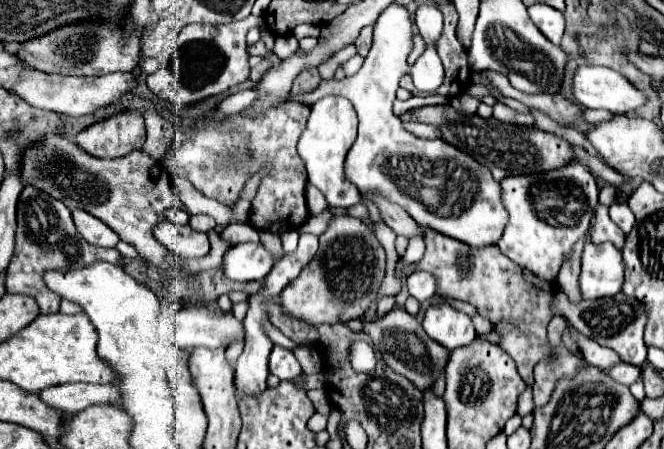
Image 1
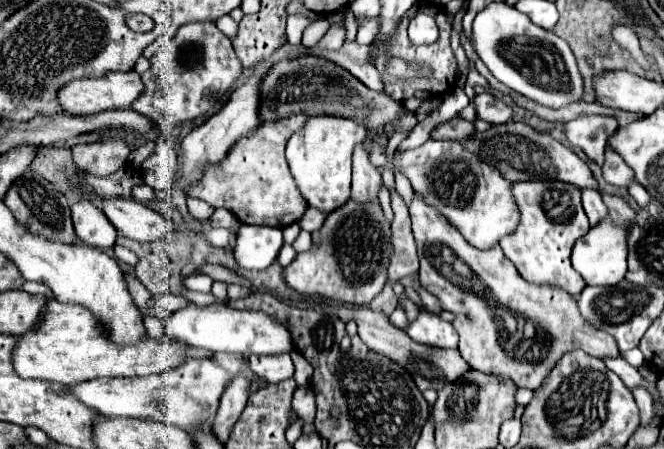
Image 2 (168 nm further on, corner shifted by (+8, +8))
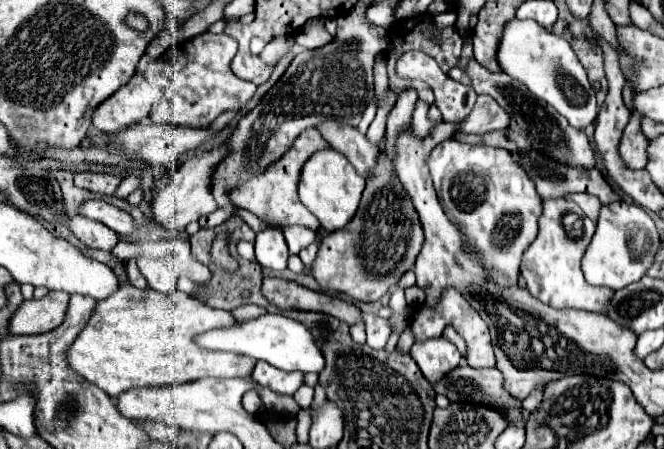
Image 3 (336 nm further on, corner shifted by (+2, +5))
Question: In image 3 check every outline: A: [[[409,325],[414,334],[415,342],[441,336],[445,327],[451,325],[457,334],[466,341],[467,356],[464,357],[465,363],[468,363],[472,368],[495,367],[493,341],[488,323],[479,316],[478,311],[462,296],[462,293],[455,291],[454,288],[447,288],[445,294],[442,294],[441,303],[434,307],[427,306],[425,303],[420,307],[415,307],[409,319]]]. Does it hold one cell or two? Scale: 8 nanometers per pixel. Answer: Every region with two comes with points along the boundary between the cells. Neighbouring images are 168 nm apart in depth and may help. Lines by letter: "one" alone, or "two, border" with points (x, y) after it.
A: one

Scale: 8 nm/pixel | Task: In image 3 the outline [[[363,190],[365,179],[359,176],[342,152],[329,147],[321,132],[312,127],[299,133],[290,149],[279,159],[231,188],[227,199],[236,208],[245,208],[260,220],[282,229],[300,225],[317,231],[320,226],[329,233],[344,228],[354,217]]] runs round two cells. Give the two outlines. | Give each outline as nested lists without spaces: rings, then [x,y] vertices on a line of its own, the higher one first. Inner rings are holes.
[[[315,127],[304,130],[304,132],[299,133],[298,137],[295,137],[290,149],[287,149],[287,152],[283,153],[279,159],[271,161],[271,164],[267,165],[266,168],[259,169],[258,173],[254,173],[254,176],[235,185],[235,188],[231,188],[227,193],[227,199],[236,208],[245,208],[248,212],[258,216],[260,220],[281,226],[282,229],[300,225],[309,228],[309,230],[317,231],[320,221],[300,202],[298,181],[304,161],[308,160],[308,157],[317,152],[318,149],[327,147],[329,147],[328,143]]]
[[[334,147],[318,149],[304,161],[298,181],[299,200],[318,218],[325,233],[335,232],[348,224],[357,211],[363,190],[365,179],[359,176],[346,156]]]

